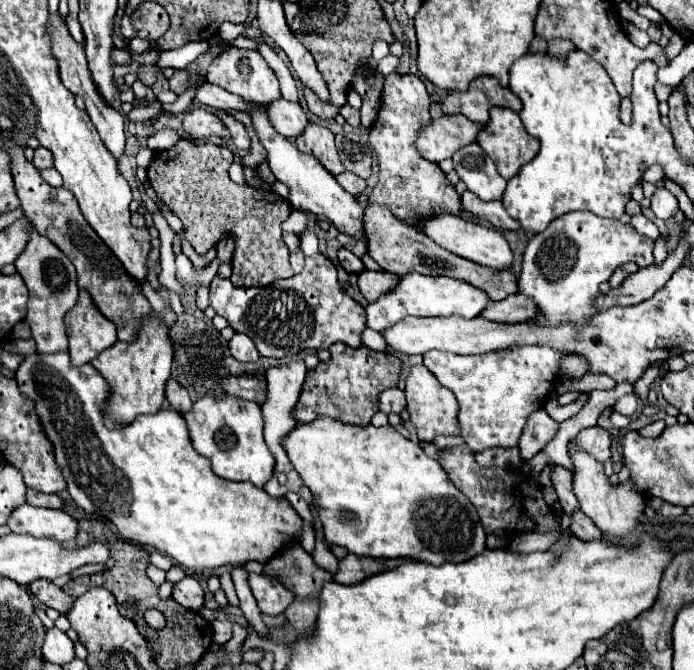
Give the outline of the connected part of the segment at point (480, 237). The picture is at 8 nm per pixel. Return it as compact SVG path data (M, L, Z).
M436 217L434 221L430 221L430 225L426 225L424 233L430 239L434 239L440 247L444 247L450 253L460 255L468 261L474 261L478 265L486 265L486 267L492 267L492 269L498 269L498 271L500 269L512 269L514 253L510 251L510 245L508 245L506 237L500 231L464 221L462 217Z

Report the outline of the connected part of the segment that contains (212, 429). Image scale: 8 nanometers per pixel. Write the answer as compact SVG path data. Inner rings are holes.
M202 397L194 403L192 411L184 415L190 431L194 449L210 459L212 471L230 481L250 481L256 487L262 487L274 471L274 457L268 451L262 431L264 417L258 403L240 399L240 397Z

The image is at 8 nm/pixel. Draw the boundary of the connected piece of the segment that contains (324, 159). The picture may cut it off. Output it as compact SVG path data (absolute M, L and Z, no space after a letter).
M308 123L306 129L302 131L302 135L296 139L296 147L318 157L318 161L332 175L338 175L344 171L344 165L338 157L336 145L334 145L334 133L330 129L322 127L318 123Z

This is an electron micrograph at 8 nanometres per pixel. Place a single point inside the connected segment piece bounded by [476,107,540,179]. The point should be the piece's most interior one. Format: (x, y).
(504, 138)

